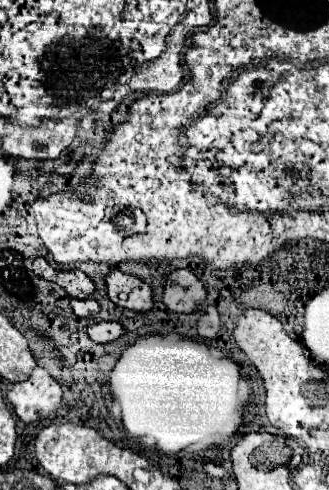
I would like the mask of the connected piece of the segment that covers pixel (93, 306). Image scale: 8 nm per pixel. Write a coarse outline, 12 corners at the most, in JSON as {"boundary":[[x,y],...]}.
{"boundary":[[93,298],[69,300],[75,316],[89,318],[99,312]]}

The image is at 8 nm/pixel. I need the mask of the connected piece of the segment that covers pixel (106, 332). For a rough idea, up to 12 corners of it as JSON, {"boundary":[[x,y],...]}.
{"boundary":[[97,322],[87,326],[87,336],[101,344],[119,338],[119,322]]}

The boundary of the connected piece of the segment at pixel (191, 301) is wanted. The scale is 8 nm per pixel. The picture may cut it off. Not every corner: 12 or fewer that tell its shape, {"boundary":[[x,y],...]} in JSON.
{"boundary":[[189,270],[169,274],[161,300],[189,314],[205,300],[203,284]]}

